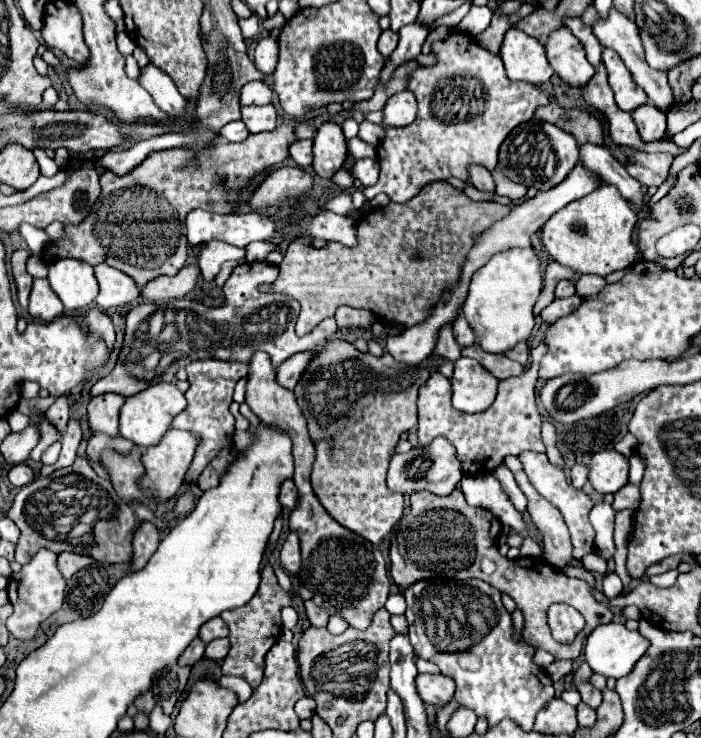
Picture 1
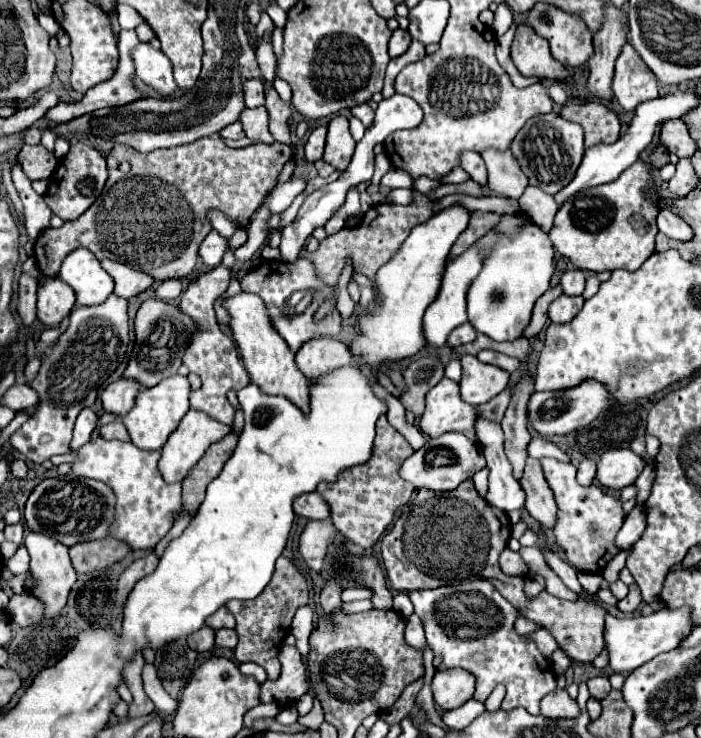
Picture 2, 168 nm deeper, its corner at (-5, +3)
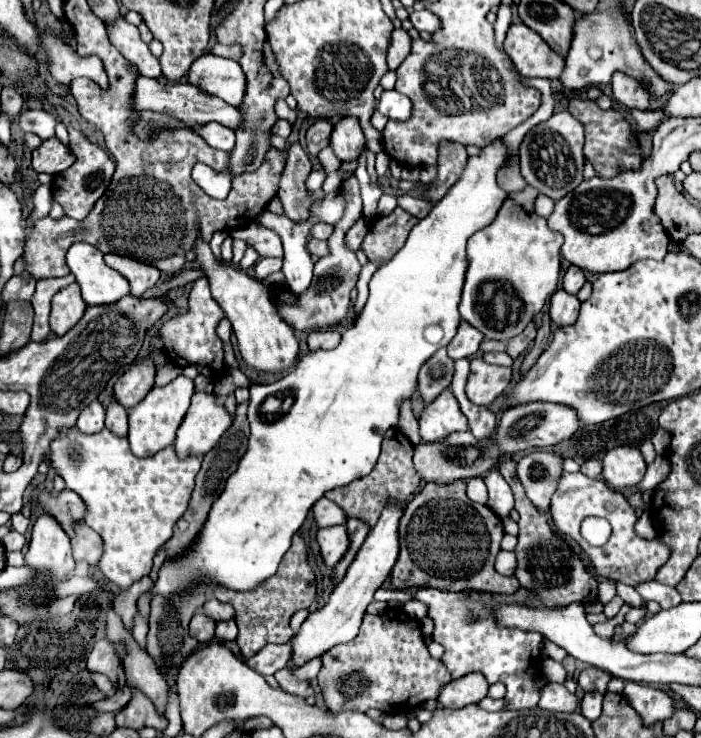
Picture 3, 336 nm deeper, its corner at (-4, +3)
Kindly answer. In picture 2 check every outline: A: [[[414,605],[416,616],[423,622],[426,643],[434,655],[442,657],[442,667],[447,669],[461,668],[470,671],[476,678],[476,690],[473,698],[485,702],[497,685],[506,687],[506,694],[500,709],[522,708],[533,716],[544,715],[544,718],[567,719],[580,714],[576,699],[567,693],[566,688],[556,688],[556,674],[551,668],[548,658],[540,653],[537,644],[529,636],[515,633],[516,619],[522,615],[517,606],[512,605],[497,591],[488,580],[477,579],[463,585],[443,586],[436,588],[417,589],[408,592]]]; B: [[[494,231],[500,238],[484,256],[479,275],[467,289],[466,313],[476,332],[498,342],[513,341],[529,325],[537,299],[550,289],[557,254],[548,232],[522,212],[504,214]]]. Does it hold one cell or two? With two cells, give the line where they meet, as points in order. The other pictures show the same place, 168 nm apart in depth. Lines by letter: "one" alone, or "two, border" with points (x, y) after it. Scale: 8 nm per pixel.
A: two, border (555, 689), (551, 690), (540, 701), (540, 713)
B: one

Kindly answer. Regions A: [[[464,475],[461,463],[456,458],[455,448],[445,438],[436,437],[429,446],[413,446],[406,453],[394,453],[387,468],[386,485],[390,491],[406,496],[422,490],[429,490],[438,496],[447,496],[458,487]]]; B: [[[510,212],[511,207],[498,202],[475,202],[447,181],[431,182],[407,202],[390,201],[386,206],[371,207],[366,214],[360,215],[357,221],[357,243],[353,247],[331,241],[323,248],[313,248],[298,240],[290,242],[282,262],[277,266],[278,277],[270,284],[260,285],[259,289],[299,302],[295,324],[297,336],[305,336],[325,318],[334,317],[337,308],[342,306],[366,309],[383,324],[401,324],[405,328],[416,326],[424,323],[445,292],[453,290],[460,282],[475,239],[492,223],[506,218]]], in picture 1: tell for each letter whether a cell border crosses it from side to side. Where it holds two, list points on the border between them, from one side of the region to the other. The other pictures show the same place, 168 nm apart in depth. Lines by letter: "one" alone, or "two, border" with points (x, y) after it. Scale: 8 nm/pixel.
A: one
B: one

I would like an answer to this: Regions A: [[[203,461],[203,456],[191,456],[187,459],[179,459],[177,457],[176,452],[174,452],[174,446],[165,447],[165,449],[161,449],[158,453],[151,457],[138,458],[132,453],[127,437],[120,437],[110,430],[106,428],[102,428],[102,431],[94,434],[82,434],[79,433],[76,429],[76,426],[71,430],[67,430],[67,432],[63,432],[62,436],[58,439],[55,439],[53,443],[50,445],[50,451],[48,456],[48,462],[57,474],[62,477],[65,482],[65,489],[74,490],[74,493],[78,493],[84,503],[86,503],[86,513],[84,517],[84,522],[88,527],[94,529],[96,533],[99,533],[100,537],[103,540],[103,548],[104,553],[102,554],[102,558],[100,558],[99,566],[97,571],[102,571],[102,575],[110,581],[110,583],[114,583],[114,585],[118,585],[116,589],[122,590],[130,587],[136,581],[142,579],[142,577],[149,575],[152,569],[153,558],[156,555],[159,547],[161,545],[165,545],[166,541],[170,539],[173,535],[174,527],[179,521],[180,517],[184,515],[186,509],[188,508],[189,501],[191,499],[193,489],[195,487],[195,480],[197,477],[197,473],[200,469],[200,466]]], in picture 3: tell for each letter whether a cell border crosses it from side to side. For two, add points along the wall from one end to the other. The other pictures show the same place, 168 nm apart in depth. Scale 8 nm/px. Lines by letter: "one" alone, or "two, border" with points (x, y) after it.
A: one

